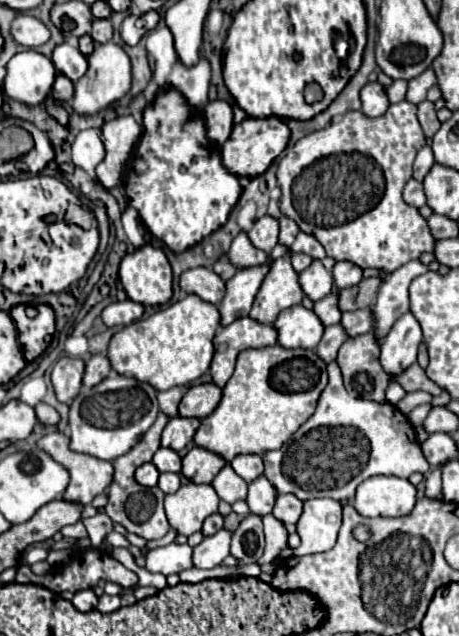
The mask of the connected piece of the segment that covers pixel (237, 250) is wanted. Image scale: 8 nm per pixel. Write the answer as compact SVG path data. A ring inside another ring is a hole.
M241 231L233 243L231 243L231 249L229 249L229 255L231 255L231 263L239 269L243 267L255 267L255 265L261 265L267 261L267 253L265 251L259 251L249 239L247 239L247 233Z

